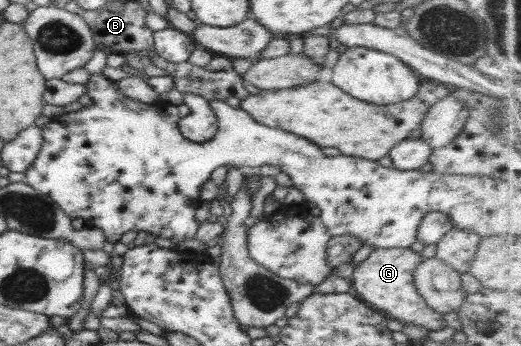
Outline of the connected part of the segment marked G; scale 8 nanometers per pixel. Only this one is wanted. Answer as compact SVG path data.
M377 248L355 267L353 294L373 309L405 324L425 326L432 330L447 327L443 315L433 310L418 293L414 284L414 271L424 258L421 253L406 248Z

